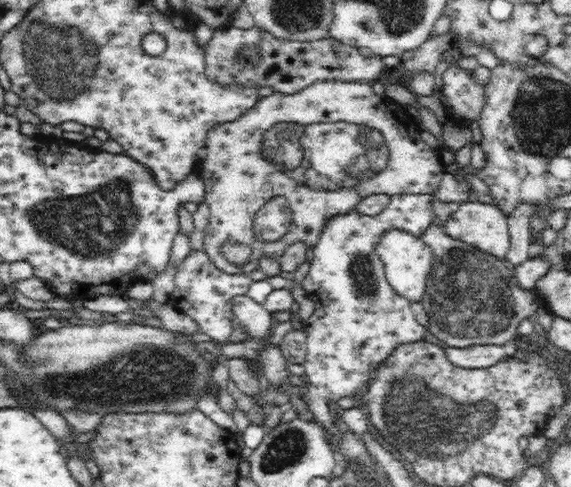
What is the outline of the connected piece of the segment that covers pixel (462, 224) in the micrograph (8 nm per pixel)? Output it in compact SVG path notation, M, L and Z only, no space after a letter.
M468 200L442 225L452 238L502 259L511 245L507 218L496 205Z

